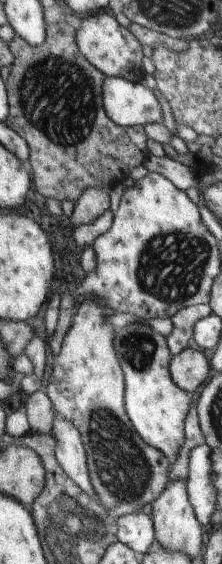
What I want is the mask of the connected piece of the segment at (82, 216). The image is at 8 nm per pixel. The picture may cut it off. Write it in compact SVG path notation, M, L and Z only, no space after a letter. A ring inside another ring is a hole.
M95 188L87 189L85 193L75 202L74 210L70 217L73 228L80 225L89 225L97 221L102 213L107 213L111 207L110 189Z

